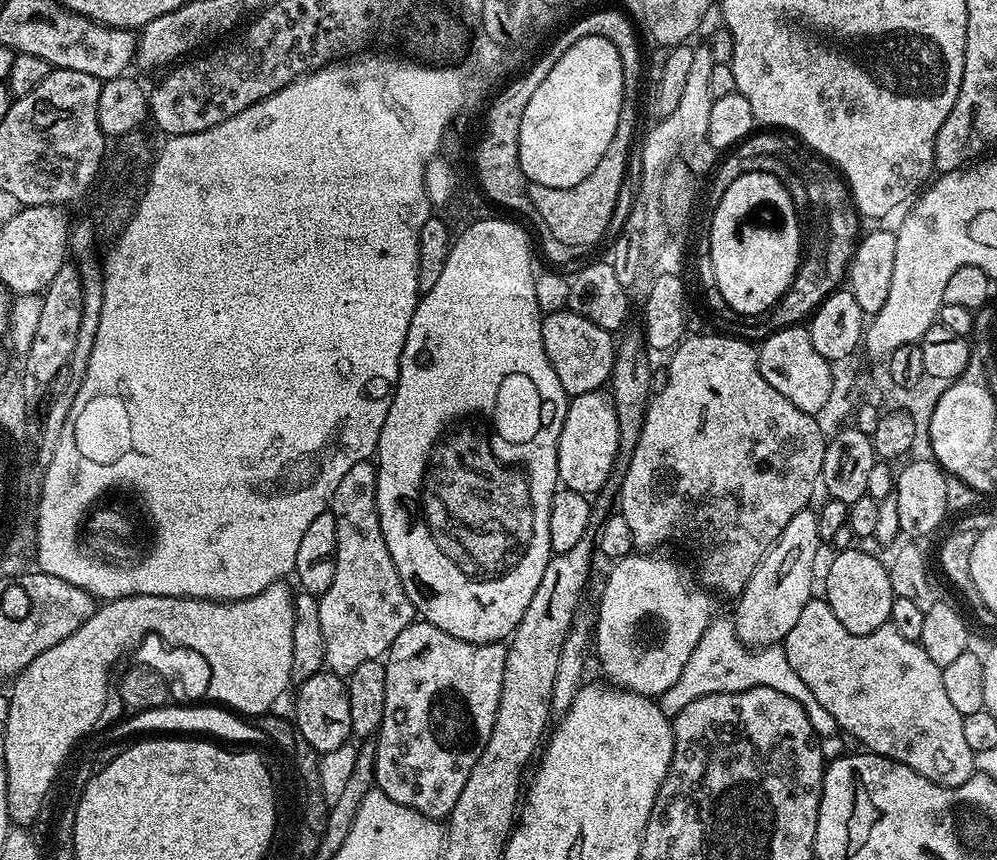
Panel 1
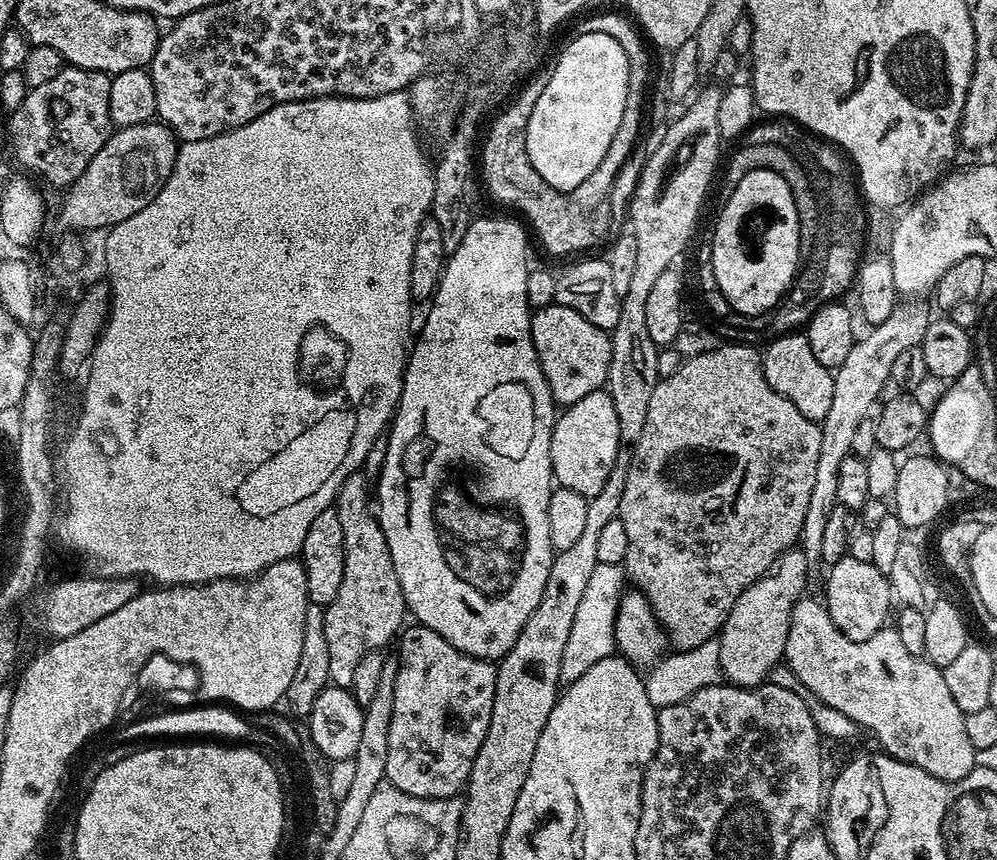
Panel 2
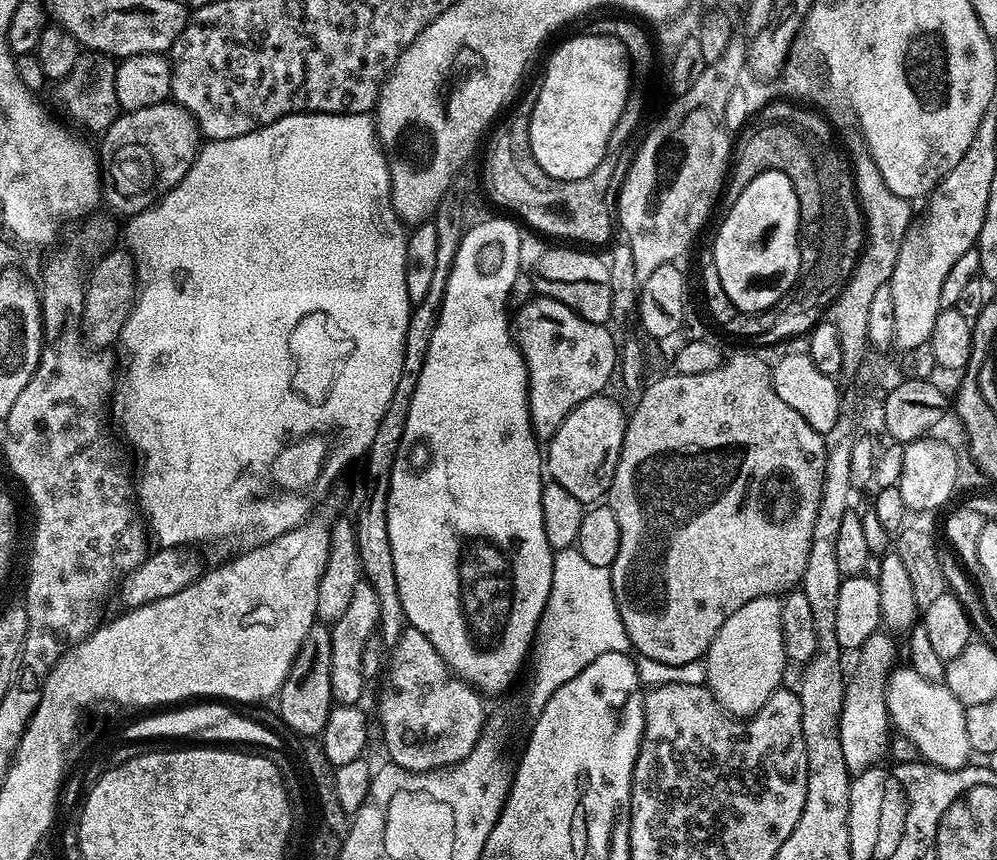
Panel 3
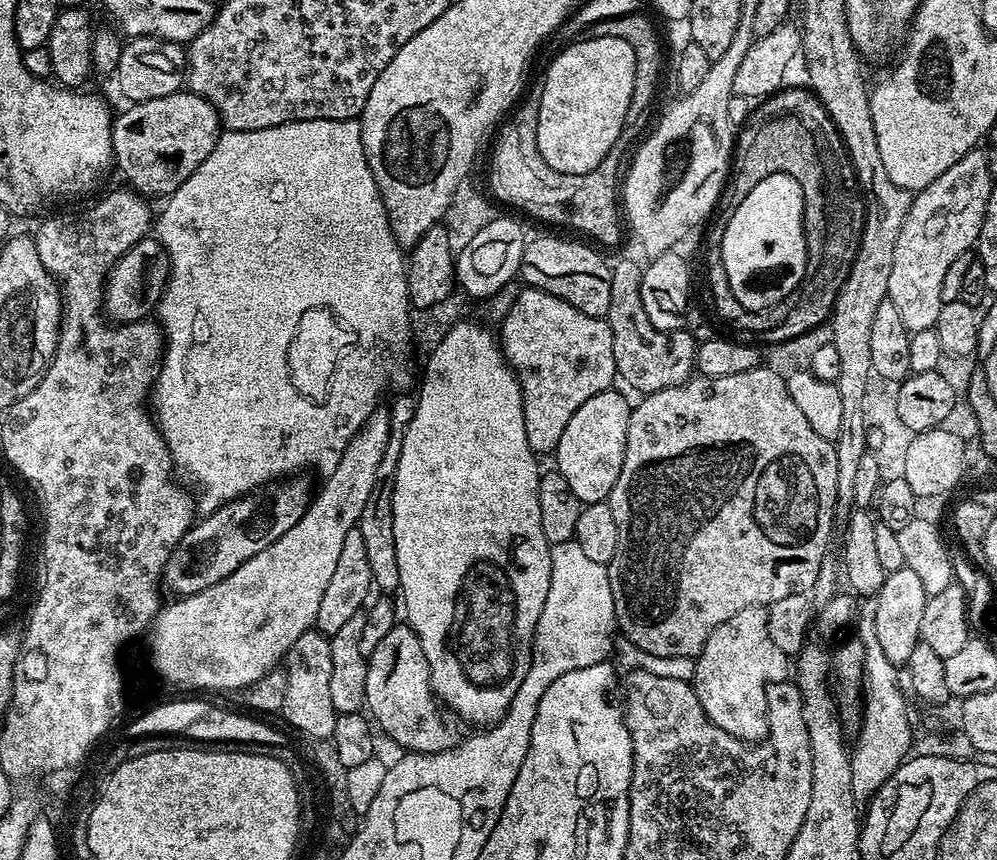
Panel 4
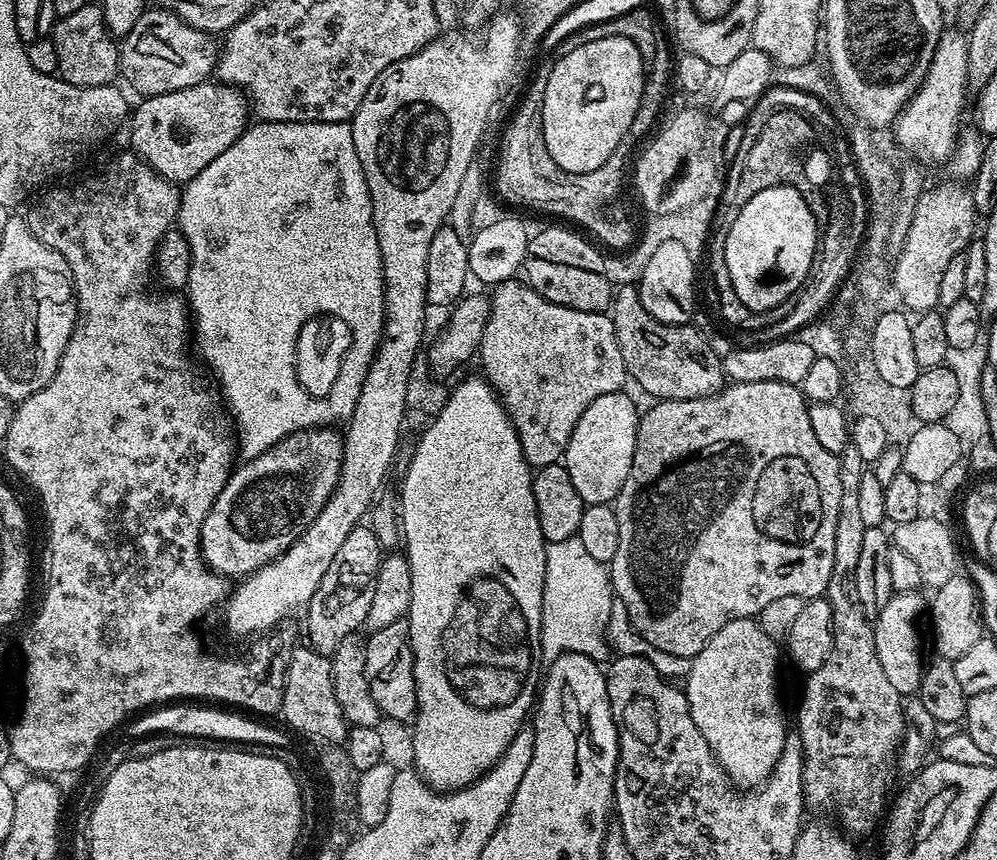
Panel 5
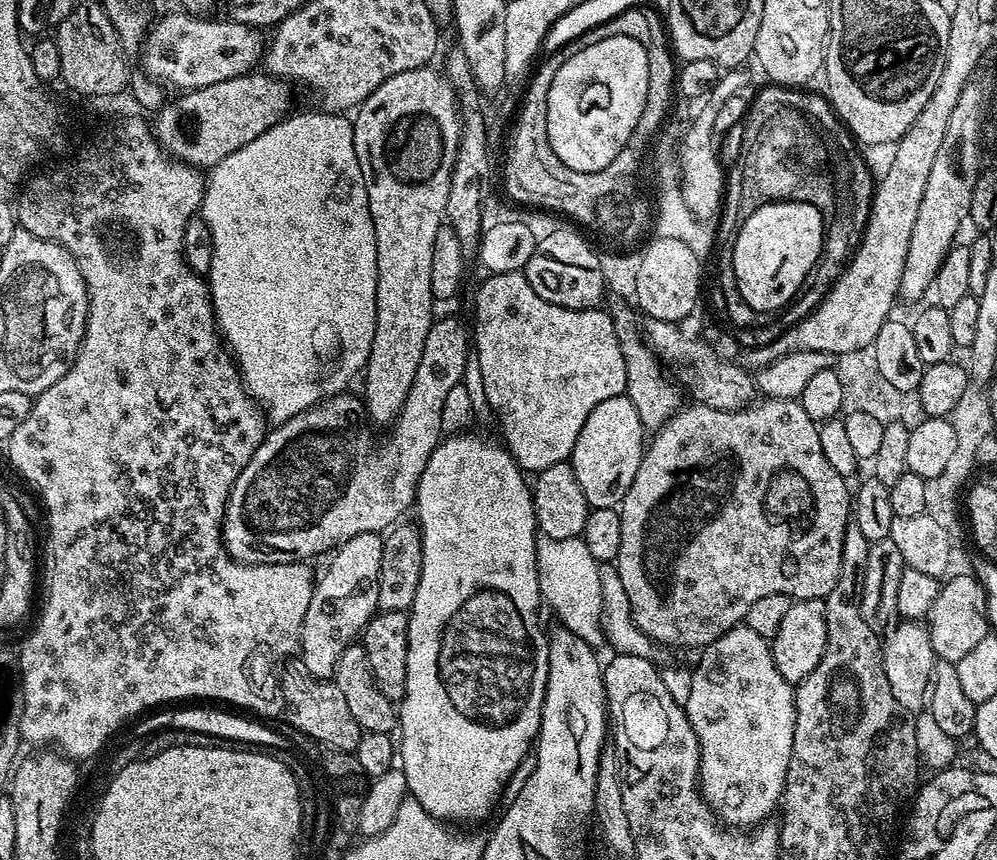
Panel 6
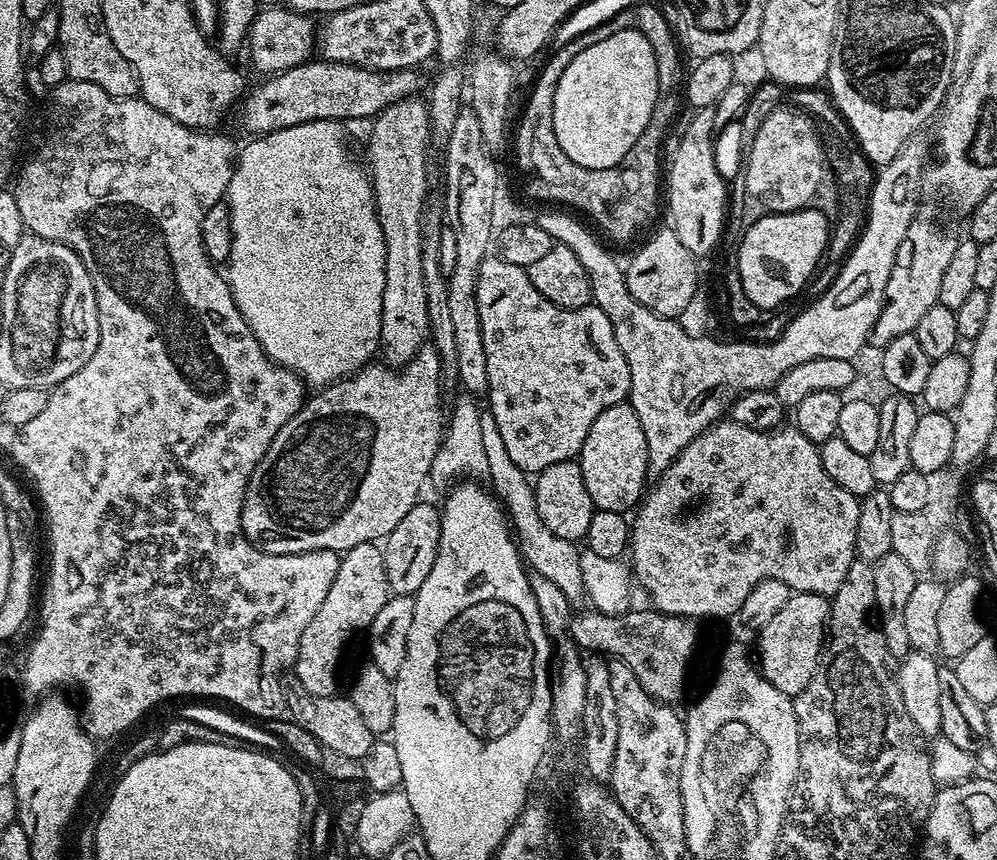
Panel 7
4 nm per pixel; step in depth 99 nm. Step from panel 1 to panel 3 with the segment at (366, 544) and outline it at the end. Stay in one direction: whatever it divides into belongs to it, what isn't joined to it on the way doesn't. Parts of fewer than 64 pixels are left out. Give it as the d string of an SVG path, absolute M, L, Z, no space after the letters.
M361 582L354 586L350 597L350 604L346 606L342 616L331 625L332 637L330 638L330 686L332 698L336 704L361 703L364 696L366 677L362 674L362 650L366 642L379 629L379 602L374 586Z

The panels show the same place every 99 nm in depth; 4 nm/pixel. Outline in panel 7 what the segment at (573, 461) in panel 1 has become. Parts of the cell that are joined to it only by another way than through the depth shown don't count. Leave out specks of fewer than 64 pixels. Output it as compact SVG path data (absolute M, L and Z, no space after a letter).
M631 403L610 406L610 410L602 410L602 414L594 418L594 426L590 426L586 442L582 442L578 463L593 509L627 513L639 505L646 492L644 480L649 479L648 451L642 422L638 422Z

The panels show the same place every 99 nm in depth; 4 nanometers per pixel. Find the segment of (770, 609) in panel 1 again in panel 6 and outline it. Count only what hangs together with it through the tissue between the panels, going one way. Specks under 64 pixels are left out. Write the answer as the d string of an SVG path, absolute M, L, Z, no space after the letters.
M737 626L730 629L726 634L722 634L722 638L718 638L713 644L708 645L699 653L699 656L700 661L697 662L696 669L692 672L692 681L688 684L688 701L685 699L682 707L684 713L688 715L688 721L698 738L698 746L700 747L700 792L703 794L706 803L708 803L708 807L716 813L725 825L736 830L748 830L753 826L765 823L771 817L768 815L775 808L777 811L778 805L781 803L786 774L792 761L794 722L796 721L796 693L793 685L788 684L786 678L782 678L782 674L778 672L778 666L774 664L769 641L763 636L754 634L754 630L750 630L746 626Z

